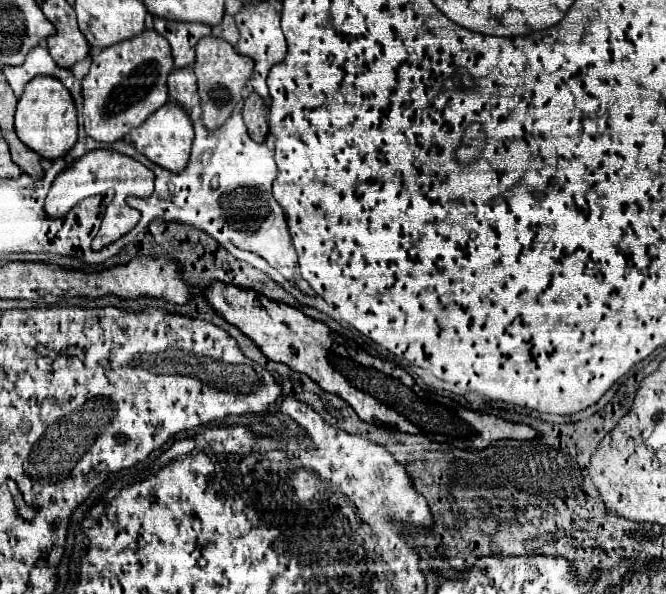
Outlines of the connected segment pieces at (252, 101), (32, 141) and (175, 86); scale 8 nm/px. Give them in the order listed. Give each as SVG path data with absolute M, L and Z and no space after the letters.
M248 93L248 97L244 99L244 123L248 127L248 133L254 141L262 143L266 141L268 135L268 109L264 105L264 99L258 93Z
M50 77L32 79L18 101L16 133L24 145L36 151L42 159L54 161L64 157L78 141L78 115L68 89Z
M184 67L184 69L174 69L168 75L168 93L170 97L182 105L184 109L192 109L196 105L200 105L200 97L198 97L198 87L196 87L196 75L192 69Z

